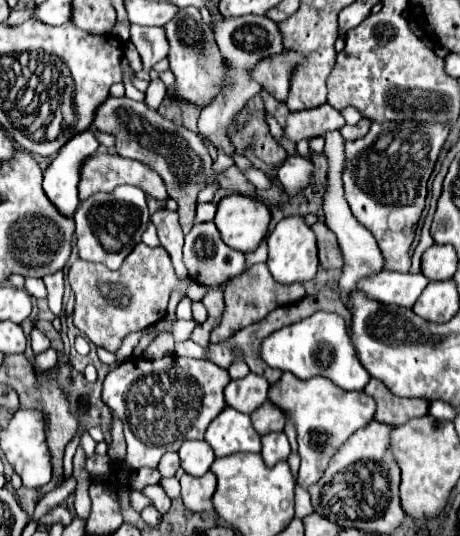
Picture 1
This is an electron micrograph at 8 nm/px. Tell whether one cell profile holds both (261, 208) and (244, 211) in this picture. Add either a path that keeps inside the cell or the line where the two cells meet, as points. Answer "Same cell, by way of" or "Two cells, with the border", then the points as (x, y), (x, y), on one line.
Same cell, by way of (255, 215)

